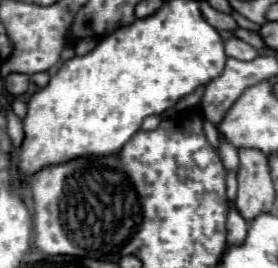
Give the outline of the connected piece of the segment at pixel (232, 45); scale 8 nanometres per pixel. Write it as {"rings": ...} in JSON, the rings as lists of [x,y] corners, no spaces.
{"rings":[[[233,37],[229,41],[225,41],[225,53],[229,57],[235,57],[235,59],[241,59],[241,61],[251,61],[255,57],[259,57],[259,51],[255,47],[251,47],[249,43]]]}

